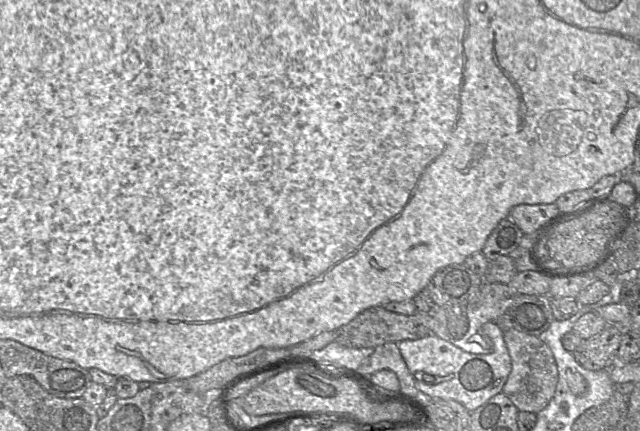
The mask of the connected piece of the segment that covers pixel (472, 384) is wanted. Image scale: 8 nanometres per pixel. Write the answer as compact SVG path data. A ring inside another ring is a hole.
M489 321L482 326L482 332L493 344L492 351L487 354L466 352L435 334L416 340L401 341L398 348L414 378L416 388L421 393L431 398L457 401L472 412L502 392L511 372L511 358L503 338L503 331L495 321Z

